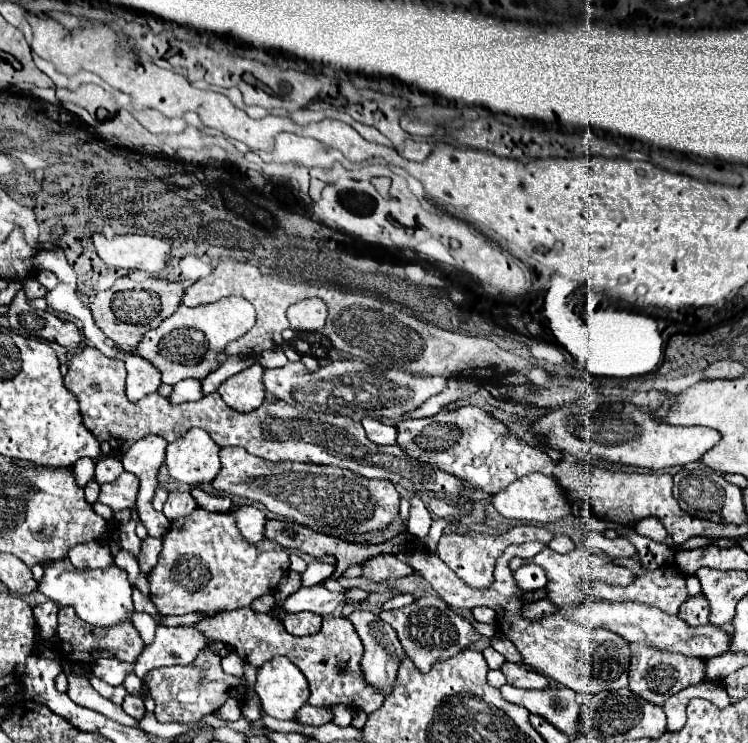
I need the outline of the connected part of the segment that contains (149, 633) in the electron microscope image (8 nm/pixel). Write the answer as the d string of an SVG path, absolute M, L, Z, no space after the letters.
M135 613L133 627L139 631L145 647L149 647L153 643L153 639L155 639L155 629L157 629L155 625L157 625L157 621L151 615L147 615L147 613Z

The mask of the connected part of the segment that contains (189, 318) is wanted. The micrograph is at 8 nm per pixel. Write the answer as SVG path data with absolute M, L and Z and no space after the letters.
M225 297L199 307L187 307L181 303L177 311L171 317L163 319L157 329L145 333L135 353L143 355L147 361L159 367L163 383L175 385L185 377L197 377L197 373L201 373L201 365L217 365L215 359L213 363L209 363L209 357L217 357L217 353L229 341L239 339L255 322L255 309L243 297Z

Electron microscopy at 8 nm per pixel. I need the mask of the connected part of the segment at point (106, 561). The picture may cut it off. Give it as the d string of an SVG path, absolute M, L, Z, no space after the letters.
M89 541L83 545L75 545L71 547L67 557L79 569L107 569L113 565L109 545L103 541Z

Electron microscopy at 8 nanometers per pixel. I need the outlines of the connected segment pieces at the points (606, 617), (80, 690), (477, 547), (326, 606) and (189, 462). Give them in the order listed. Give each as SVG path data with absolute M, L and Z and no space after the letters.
M587 599L581 605L573 605L573 607L563 607L559 609L561 613L565 613L569 619L579 621L587 627L605 627L613 633L623 635L623 639L631 641L631 643L643 643L661 651L671 651L671 653L681 653L687 657L697 657L697 659L711 659L717 655L727 653L727 639L729 635L719 629L719 627L711 627L709 623L703 627L687 627L687 623L679 621L677 615L667 615L655 607L649 605L641 605L641 603L611 603L611 601L597 601L597 599Z
M63 661L63 671L69 679L69 689L67 689L67 695L73 703L81 705L81 707L87 707L87 709L93 709L101 715L105 715L107 719L119 723L119 725L127 725L127 727L139 727L139 721L129 717L119 705L113 705L109 699L101 697L93 687L91 683L85 679L85 677L79 677L79 675L73 675L71 673L71 663Z
M517 525L517 527L511 527L509 531L499 533L499 535L483 535L483 533L475 533L475 531L469 531L469 533L445 533L441 537L441 541L437 543L435 555L439 559L443 559L469 587L487 589L495 581L495 577L493 577L495 563L509 545L525 543L525 541L541 541L541 543L549 545L549 541L553 537L555 535L547 527L539 527L539 525Z
M315 585L315 587L301 587L299 591L295 591L293 595L289 595L281 607L273 607L271 615L281 621L281 615L283 613L301 613L301 611L311 611L311 613L317 613L317 615L331 615L337 605L343 601L343 599L351 599L351 601L363 601L367 599L367 591L361 591L361 589L351 589L351 593L343 595L343 593L331 593L327 591L323 585Z
M191 429L167 445L165 465L181 483L211 483L219 473L219 445L203 429Z

